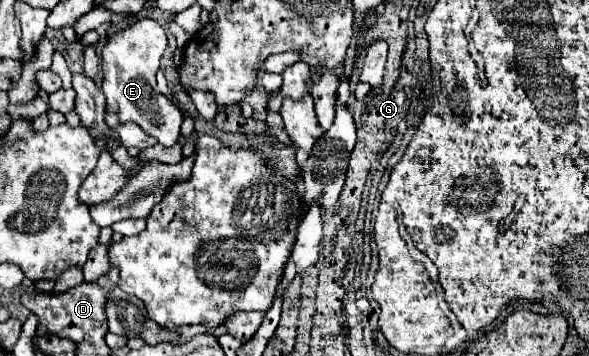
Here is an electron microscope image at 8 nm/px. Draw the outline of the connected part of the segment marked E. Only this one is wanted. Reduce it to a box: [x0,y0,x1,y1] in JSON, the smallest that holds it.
[101,17,183,147]

